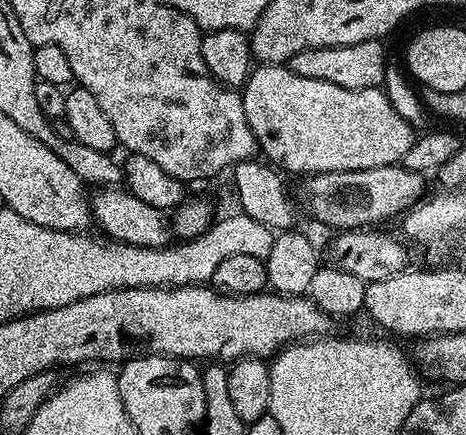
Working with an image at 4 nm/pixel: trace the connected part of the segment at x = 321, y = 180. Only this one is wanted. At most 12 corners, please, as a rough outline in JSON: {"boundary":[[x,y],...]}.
{"boundary":[[401,165],[301,180],[311,217],[338,231],[397,220],[424,195]]}

